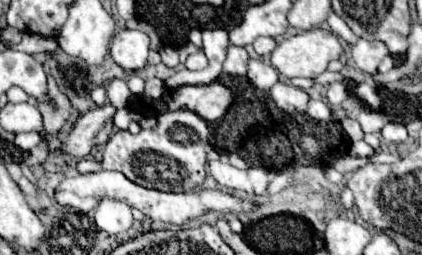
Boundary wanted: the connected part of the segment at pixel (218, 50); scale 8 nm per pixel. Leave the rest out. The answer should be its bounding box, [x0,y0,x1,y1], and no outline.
[166,29,228,87]

